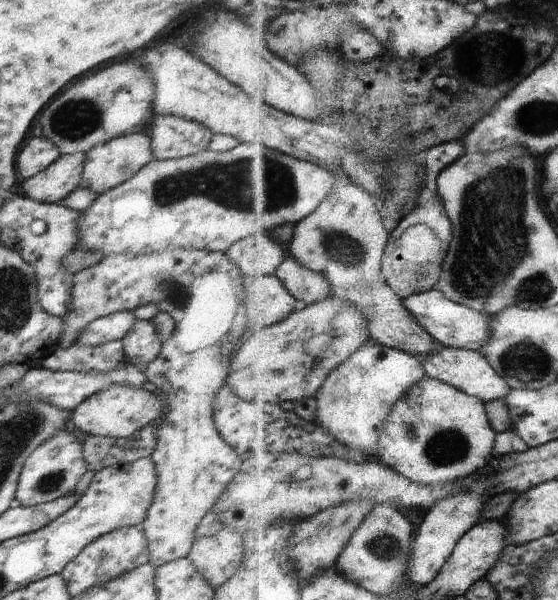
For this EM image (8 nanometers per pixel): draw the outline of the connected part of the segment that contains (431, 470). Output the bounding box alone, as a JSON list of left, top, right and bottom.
[378,376,498,484]

